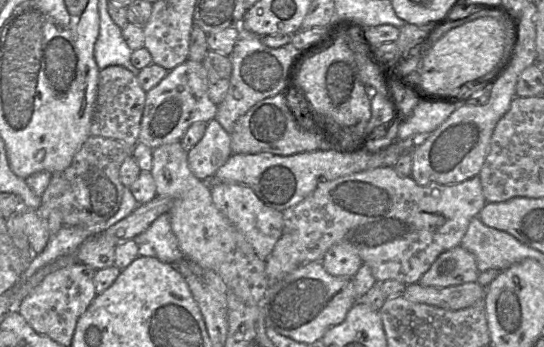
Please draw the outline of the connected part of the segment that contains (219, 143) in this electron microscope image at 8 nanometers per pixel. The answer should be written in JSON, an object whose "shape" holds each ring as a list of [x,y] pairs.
{"shape":[[[214,118],[207,122],[201,140],[188,150],[187,161],[190,170],[199,180],[210,180],[232,155],[230,134]]]}

